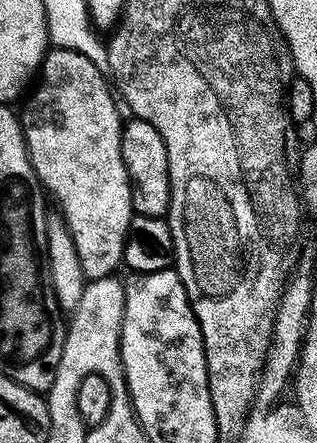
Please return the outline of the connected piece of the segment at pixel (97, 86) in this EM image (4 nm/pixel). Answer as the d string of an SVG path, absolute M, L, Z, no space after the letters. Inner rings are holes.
M52 48L40 64L35 86L23 99L24 111L21 109L18 114L34 172L51 201L53 198L60 209L57 210L59 217L63 218L74 240L74 248L78 248L78 260L82 260L85 279L115 275L124 261L124 241L134 211L126 164L122 164L122 119L118 108L114 108L109 79L105 71L86 56L67 48Z

